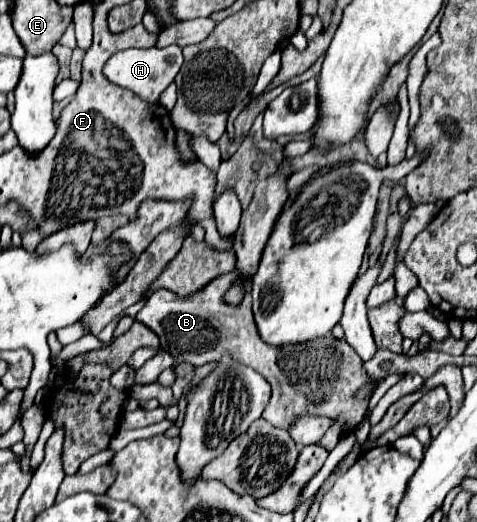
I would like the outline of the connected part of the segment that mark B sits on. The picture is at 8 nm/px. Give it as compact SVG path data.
M237 271L225 273L189 297L179 297L169 289L157 289L135 319L157 333L161 339L161 349L171 353L177 363L187 361L199 367L209 361L221 361L223 353L229 353L237 363L249 365L261 373L273 387L271 401L263 411L263 419L271 425L283 427L283 415L287 417L287 413L295 413L297 405L303 405L307 415L333 417L337 423L321 441L323 447L331 451L337 445L339 435L353 431L367 409L367 401L353 399L353 393L369 381L361 357L351 345L347 345L347 341L335 341L331 335L303 345L265 345L259 339L251 313L251 279L245 279L245 295L239 305L229 305L223 301L223 295L239 281L241 275Z

